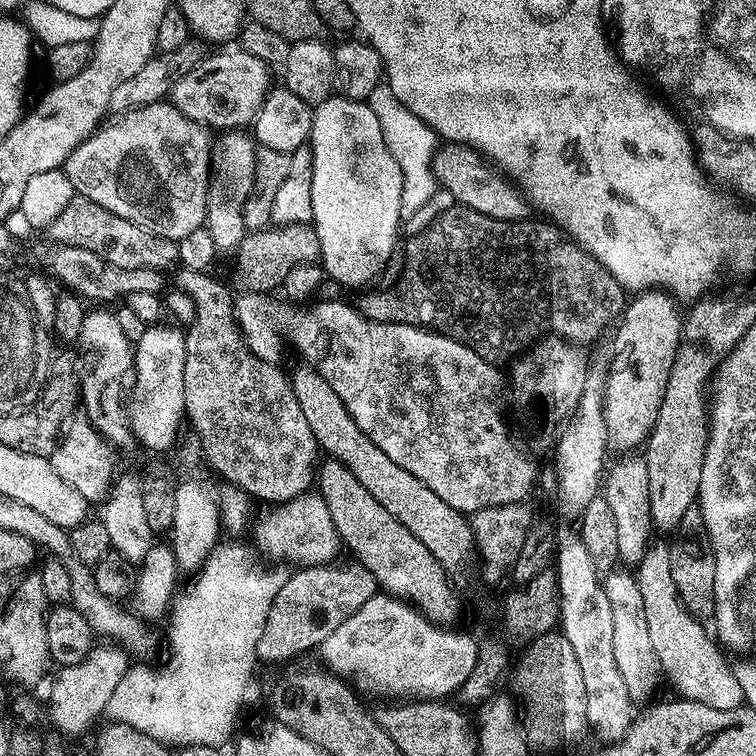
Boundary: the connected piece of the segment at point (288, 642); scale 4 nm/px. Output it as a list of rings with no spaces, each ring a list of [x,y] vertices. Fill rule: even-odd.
[[[355,562],[336,567],[335,563],[304,566],[293,571],[296,573],[288,581],[285,579],[281,583],[256,643],[256,654],[261,661],[292,660],[310,648],[315,649],[334,630],[338,630],[350,614],[377,595],[378,585],[370,570]]]

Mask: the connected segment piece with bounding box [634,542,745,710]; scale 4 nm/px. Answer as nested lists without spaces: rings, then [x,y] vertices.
[[[653,543],[642,562],[635,565],[634,575],[638,582],[638,591],[642,594],[642,603],[646,609],[646,623],[650,634],[650,643],[654,646],[654,654],[658,654],[661,673],[677,688],[679,695],[686,700],[702,702],[706,706],[714,706],[714,710],[730,710],[741,707],[745,703],[742,686],[738,682],[733,665],[728,665],[729,657],[722,651],[721,645],[710,635],[703,623],[692,616],[678,598],[678,590],[674,586],[674,574],[670,566],[670,550],[668,544]]]

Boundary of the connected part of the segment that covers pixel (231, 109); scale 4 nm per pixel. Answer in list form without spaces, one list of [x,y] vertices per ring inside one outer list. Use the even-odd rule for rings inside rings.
[[[232,47],[213,51],[216,52],[213,56],[205,55],[195,68],[190,70],[190,74],[182,74],[182,78],[178,78],[178,82],[172,87],[170,102],[184,116],[210,128],[220,128],[219,130],[240,130],[255,121],[274,80],[268,73],[271,72],[269,65],[264,64],[262,58],[246,54],[242,47]]]

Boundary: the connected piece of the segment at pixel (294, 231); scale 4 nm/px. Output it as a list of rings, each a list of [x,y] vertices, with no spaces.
[[[308,222],[269,226],[245,233],[236,252],[236,270],[233,285],[237,291],[247,294],[271,293],[281,287],[288,270],[302,261],[315,261],[320,255],[320,243],[315,227]]]

